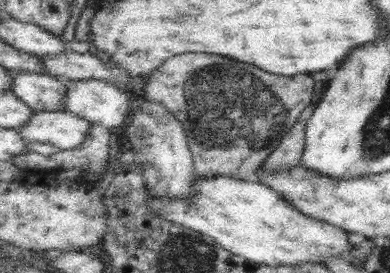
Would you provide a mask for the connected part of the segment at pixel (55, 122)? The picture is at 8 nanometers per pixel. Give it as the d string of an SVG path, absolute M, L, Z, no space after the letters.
M68 110L62 112L34 112L32 120L18 131L30 142L53 144L61 150L82 146L94 123Z

